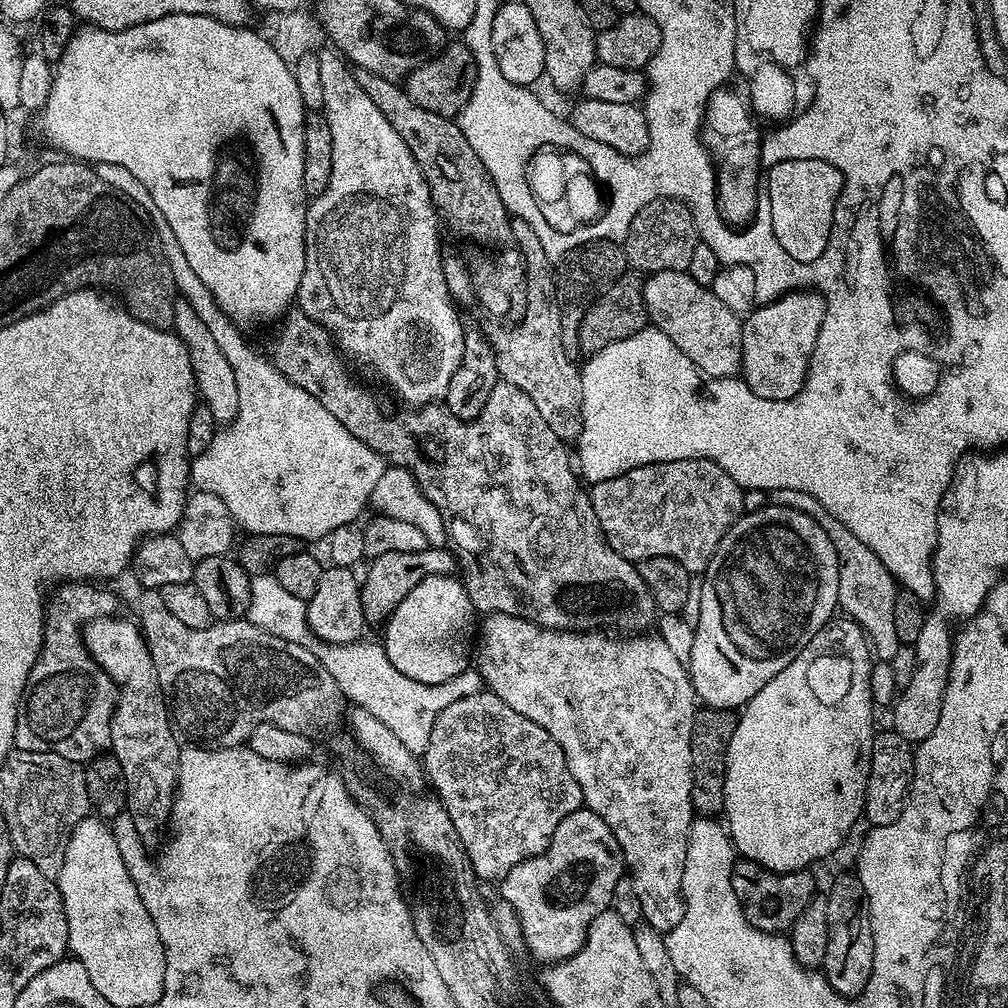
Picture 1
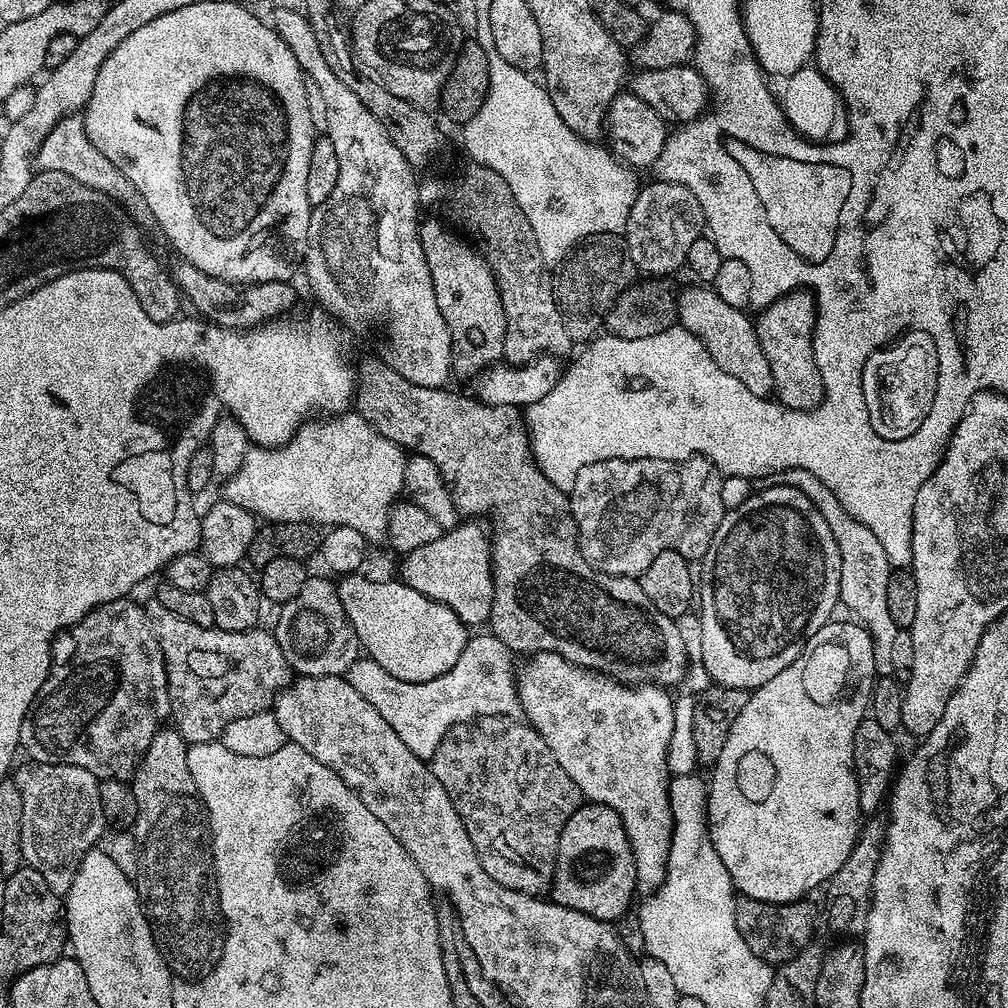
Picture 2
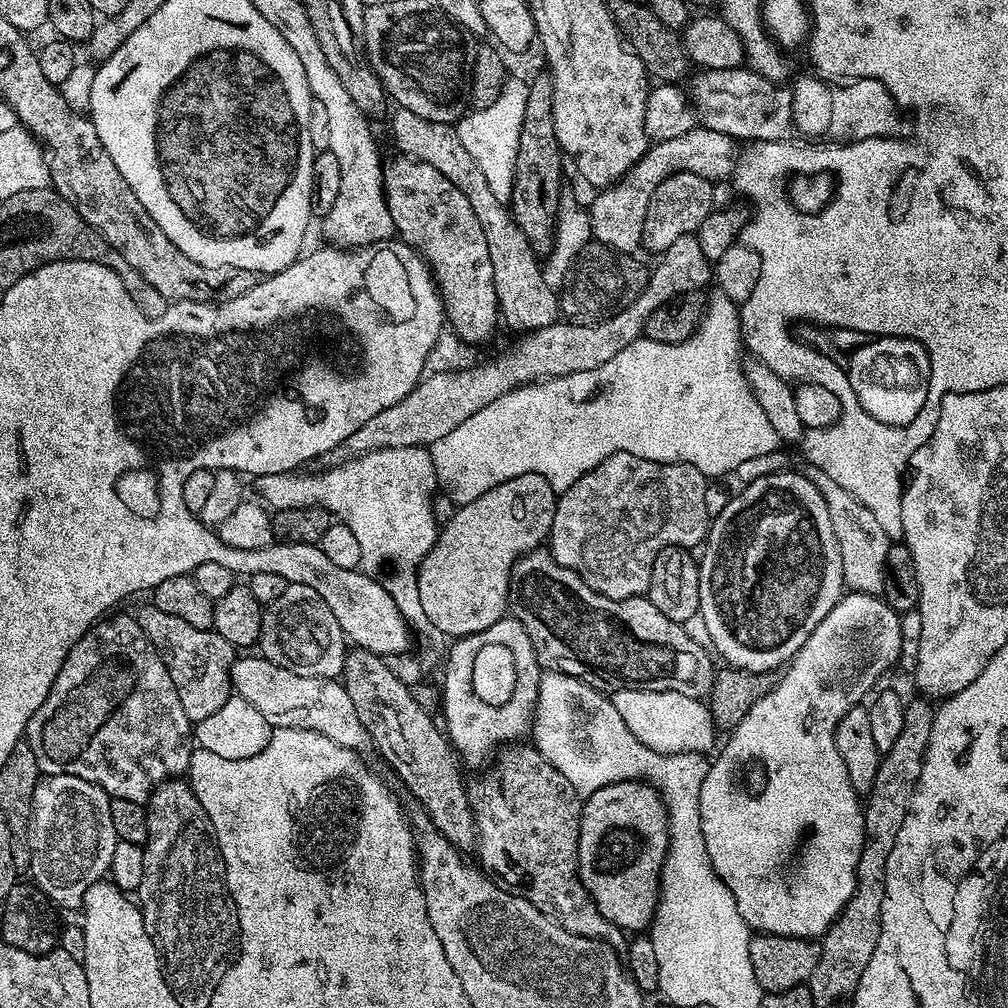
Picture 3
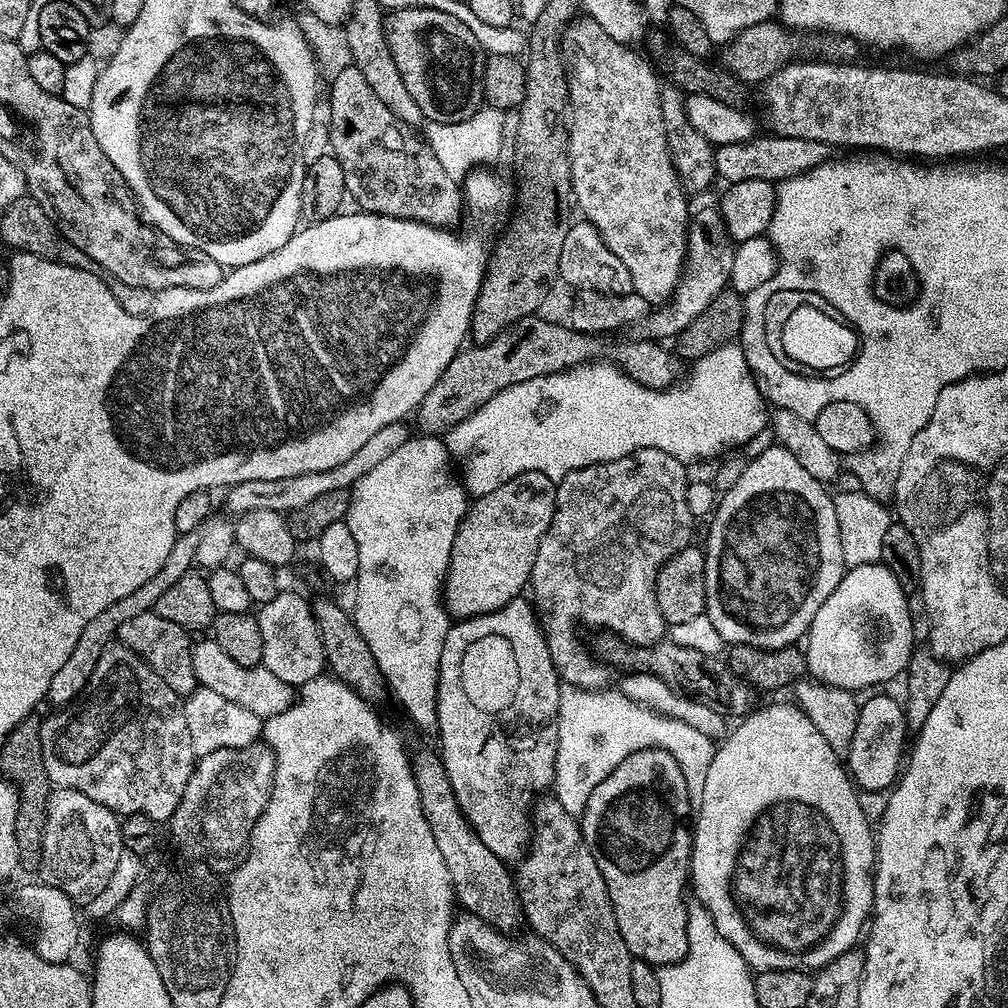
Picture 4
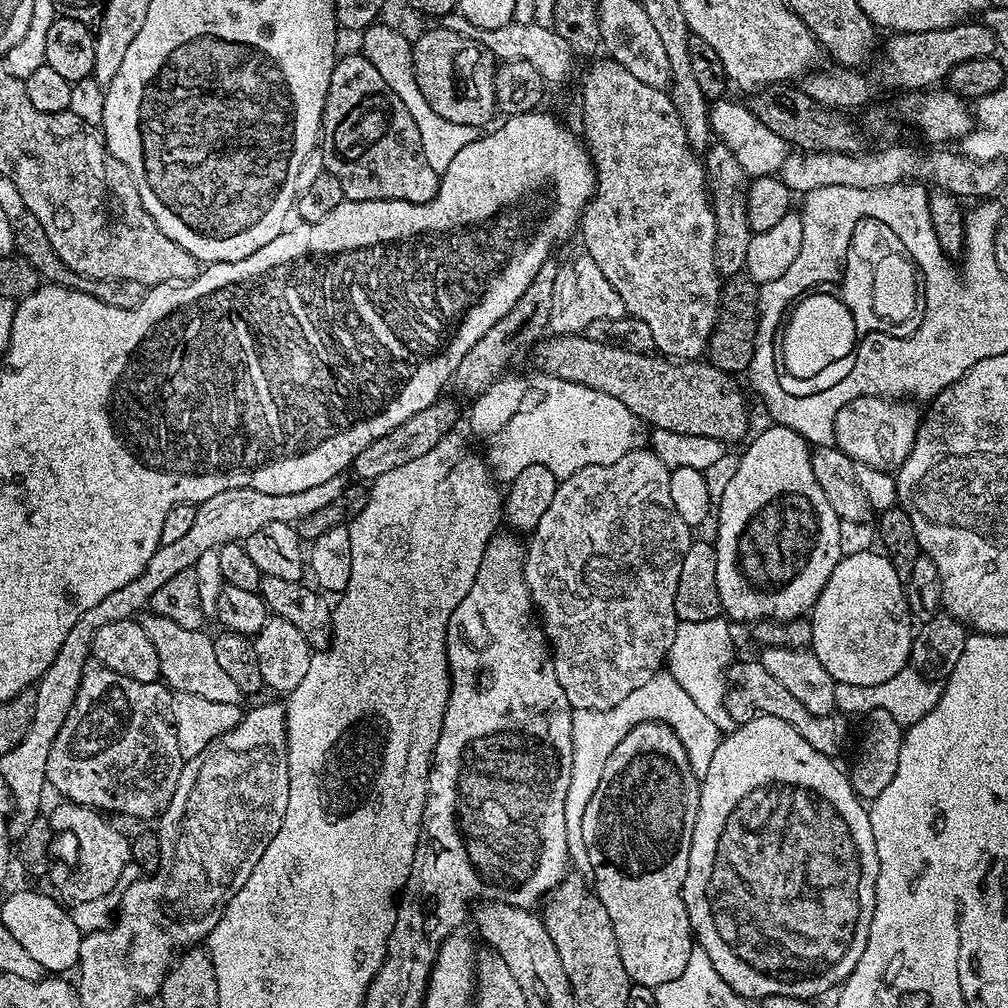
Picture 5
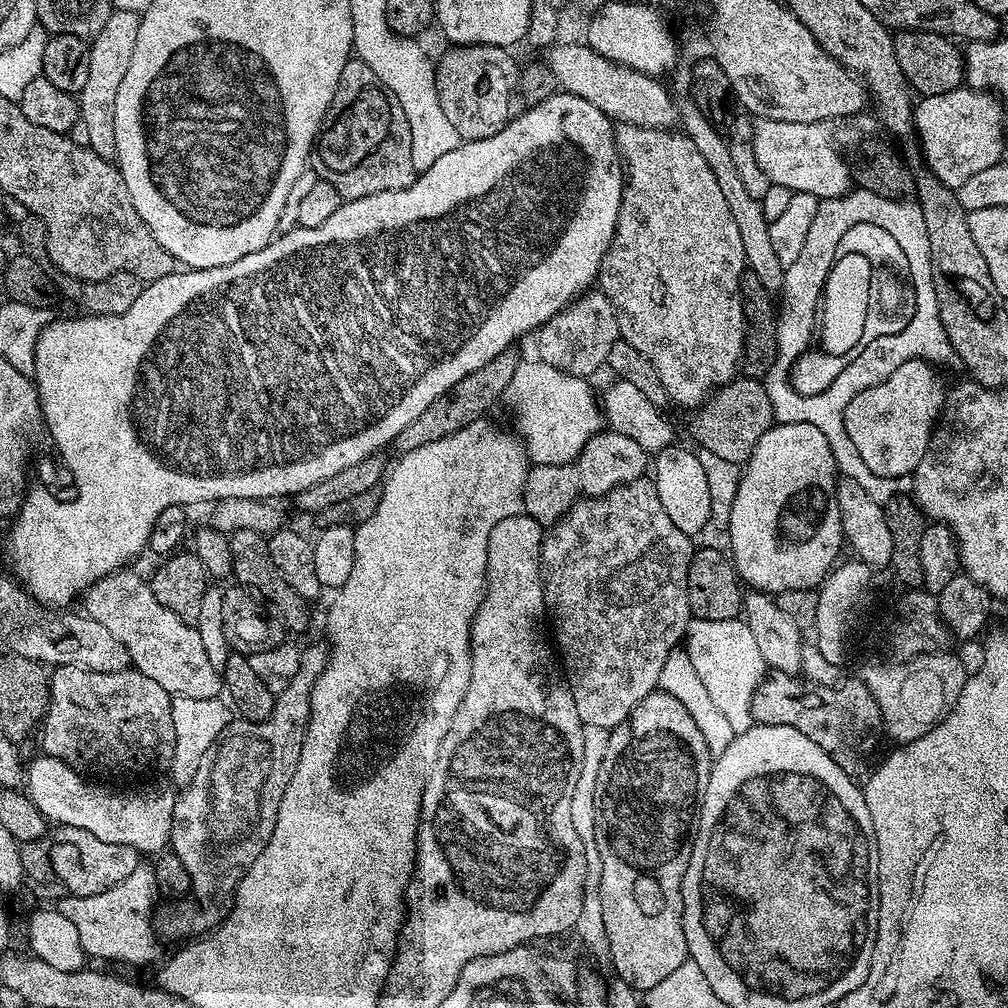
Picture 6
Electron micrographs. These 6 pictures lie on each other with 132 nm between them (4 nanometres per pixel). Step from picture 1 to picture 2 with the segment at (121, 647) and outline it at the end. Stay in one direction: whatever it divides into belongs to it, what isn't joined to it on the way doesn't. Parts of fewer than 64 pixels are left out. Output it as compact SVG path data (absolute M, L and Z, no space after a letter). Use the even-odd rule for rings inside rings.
M161 727L144 755L140 757L130 785L138 804L134 825L134 864L137 869L140 867L140 873L135 873L134 883L140 896L140 905L144 907L156 945L160 947L164 961L172 969L173 977L196 982L207 976L222 958L226 925L224 916L220 913L220 895L212 867L212 853L206 843L210 829L206 823L204 805L200 803L194 778L190 774L188 750L189 745L184 743L175 727Z

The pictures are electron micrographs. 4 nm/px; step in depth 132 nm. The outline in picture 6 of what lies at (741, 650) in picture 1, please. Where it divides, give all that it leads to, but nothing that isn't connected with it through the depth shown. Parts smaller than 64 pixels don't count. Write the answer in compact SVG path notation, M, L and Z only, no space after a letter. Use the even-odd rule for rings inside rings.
M812 421L776 422L758 438L754 454L750 454L740 473L738 494L734 494L734 506L730 506L730 522L726 529L732 565L749 589L779 594L786 590L815 589L828 579L829 572L841 559L840 544L842 548L845 543L836 501L837 479L830 442L826 442L826 434L816 429Z

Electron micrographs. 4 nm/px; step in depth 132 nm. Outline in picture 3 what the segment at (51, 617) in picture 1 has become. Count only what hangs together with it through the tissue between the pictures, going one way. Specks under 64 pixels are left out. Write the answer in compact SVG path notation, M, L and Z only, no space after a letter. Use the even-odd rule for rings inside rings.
M112 614L107 618L99 621L96 625L90 629L84 637L81 638L77 644L72 647L70 654L66 658L66 662L62 662L62 670L58 670L58 678L54 678L54 686L50 690L50 694L46 694L46 702L42 702L42 706L38 706L38 710L34 710L34 714L30 718L28 723L28 731L26 733L26 742L30 746L30 750L34 750L34 758L38 758L38 766L40 767L41 773L45 776L57 776L58 774L70 774L74 778L86 778L86 782L94 782L104 792L107 792L109 797L118 799L129 799L130 802L136 802L144 804L152 797L152 792L158 787L164 780L171 780L173 778L180 778L187 773L188 763L192 757L194 751L194 724L186 718L186 710L182 710L182 702L178 702L178 690L174 690L174 682L170 678L170 674L166 670L164 660L160 657L160 649L156 648L150 642L150 638L142 630L139 619L135 615L132 616L116 616L120 614Z

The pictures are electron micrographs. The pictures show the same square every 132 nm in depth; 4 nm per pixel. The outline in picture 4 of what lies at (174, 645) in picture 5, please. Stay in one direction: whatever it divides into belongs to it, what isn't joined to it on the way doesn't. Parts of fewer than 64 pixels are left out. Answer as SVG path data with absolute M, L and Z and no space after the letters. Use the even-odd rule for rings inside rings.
M205 638L197 644L195 641L191 649L192 665L199 687L214 690L214 694L222 694L222 698L230 698L230 702L238 702L238 706L246 706L246 710L254 710L254 714L262 718L282 714L282 710L286 710L294 703L293 685L282 682L282 678L274 678L274 674L270 674L270 670L266 670L263 666L258 668L238 666L238 662L234 662L230 654L226 654L226 650L218 646L216 640Z

